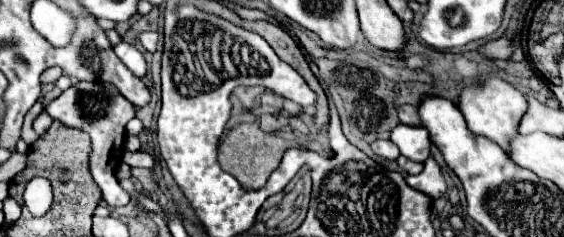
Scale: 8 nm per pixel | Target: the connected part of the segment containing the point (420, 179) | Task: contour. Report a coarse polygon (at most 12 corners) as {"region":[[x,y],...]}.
{"region":[[432,157],[424,171],[406,179],[412,189],[434,201],[446,193],[446,181]]}

